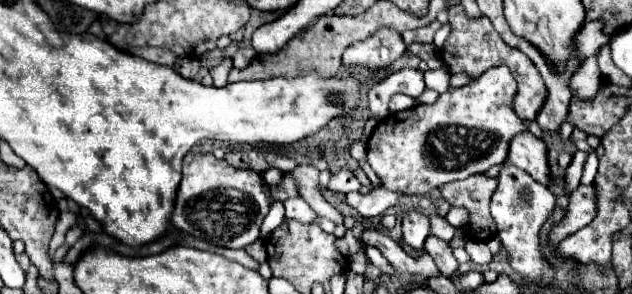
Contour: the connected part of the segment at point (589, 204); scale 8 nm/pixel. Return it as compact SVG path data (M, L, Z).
M580 184L570 196L566 218L558 226L554 226L554 230L550 232L550 240L554 244L558 244L562 238L578 232L580 228L584 228L586 224L590 224L594 220L594 212L596 212L594 184L590 184L590 186Z

